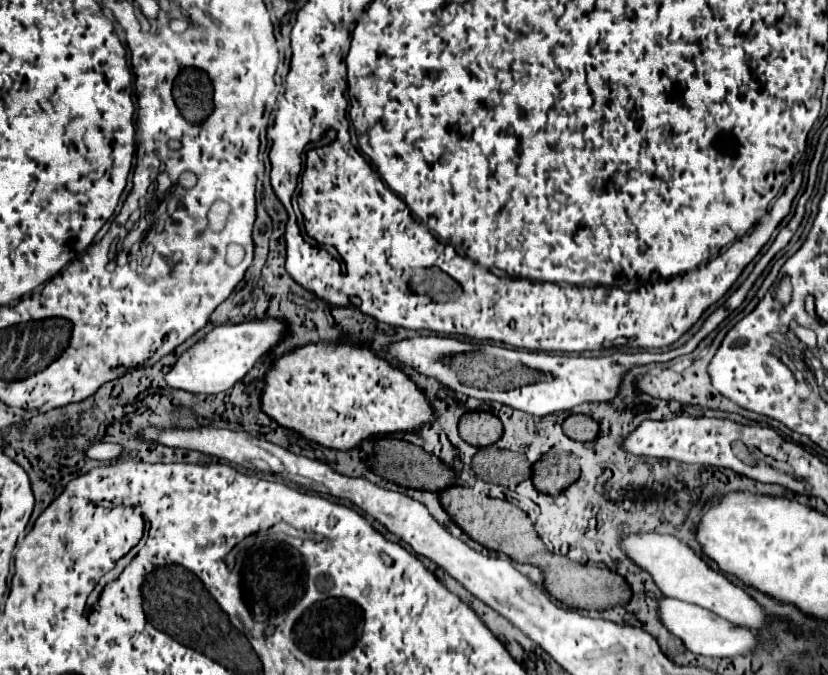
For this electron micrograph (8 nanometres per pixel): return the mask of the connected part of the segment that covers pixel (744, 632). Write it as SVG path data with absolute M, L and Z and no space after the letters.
M662 598L660 600L660 620L694 654L718 656L718 658L744 656L758 646L758 636L750 628L740 628L740 626L720 618L718 614L712 614L712 612L708 612L696 604L680 602L676 598Z

